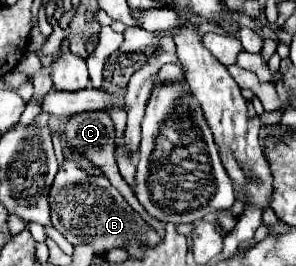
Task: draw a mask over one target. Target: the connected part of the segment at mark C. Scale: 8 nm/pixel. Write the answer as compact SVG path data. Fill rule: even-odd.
M79 112L79 114L73 114L67 120L67 134L65 134L65 138L67 138L67 142L73 146L73 150L77 154L83 154L85 158L89 158L109 178L109 182L123 194L123 198L131 206L139 204L139 200L135 198L133 190L127 186L127 182L121 178L121 174L117 170L115 156L113 156L113 150L115 150L115 128L113 128L113 122L111 122L107 112Z

